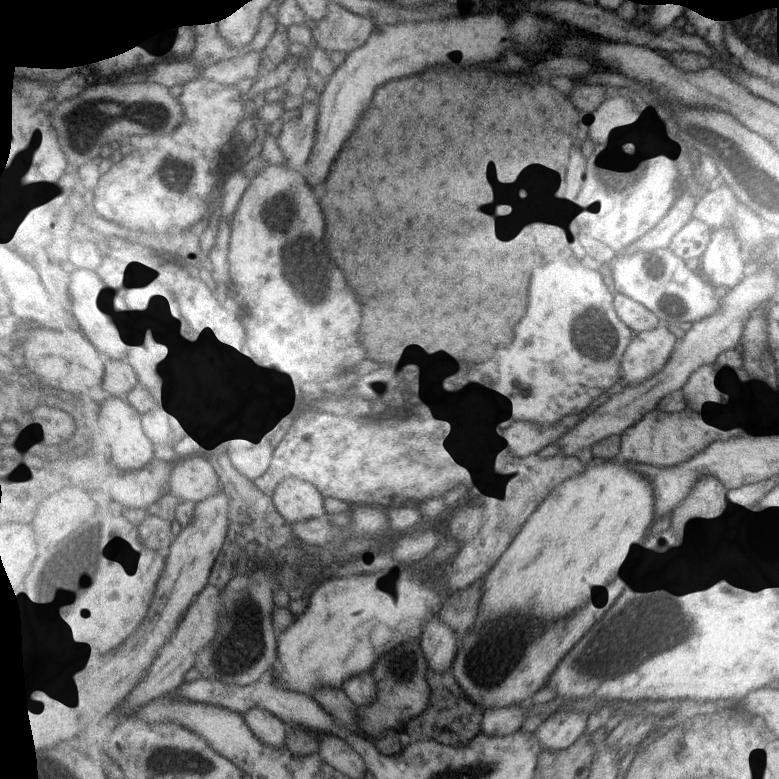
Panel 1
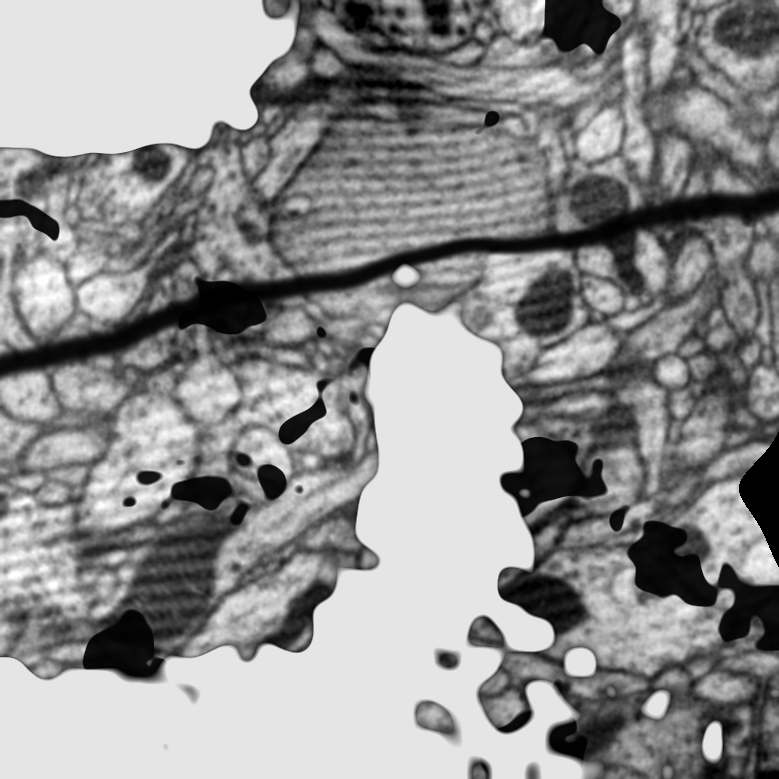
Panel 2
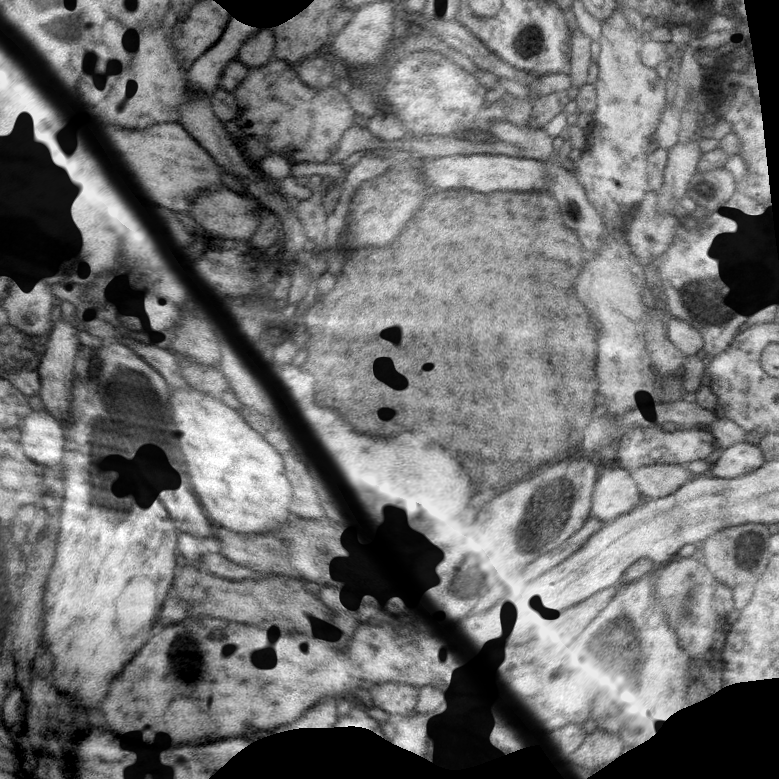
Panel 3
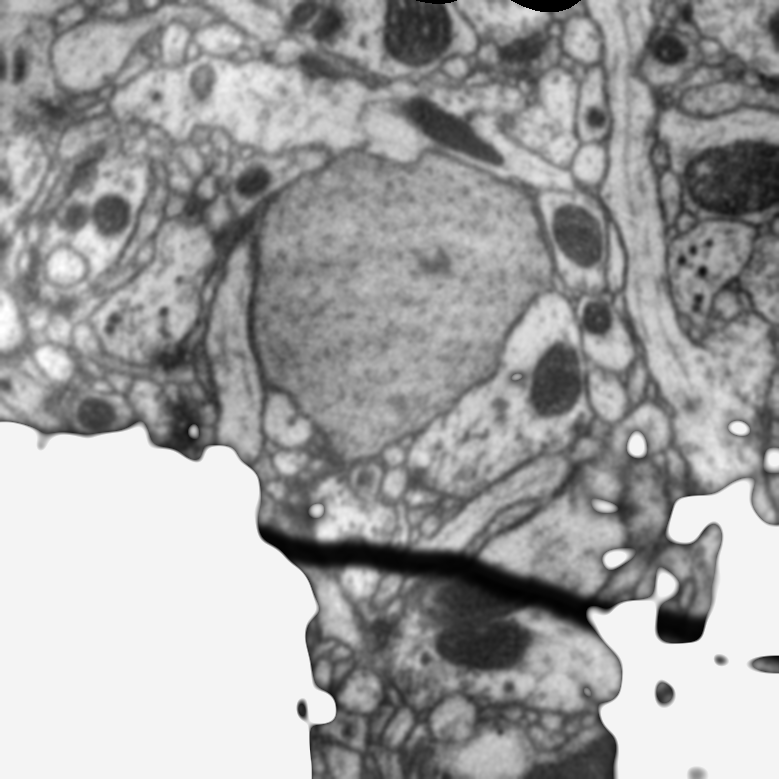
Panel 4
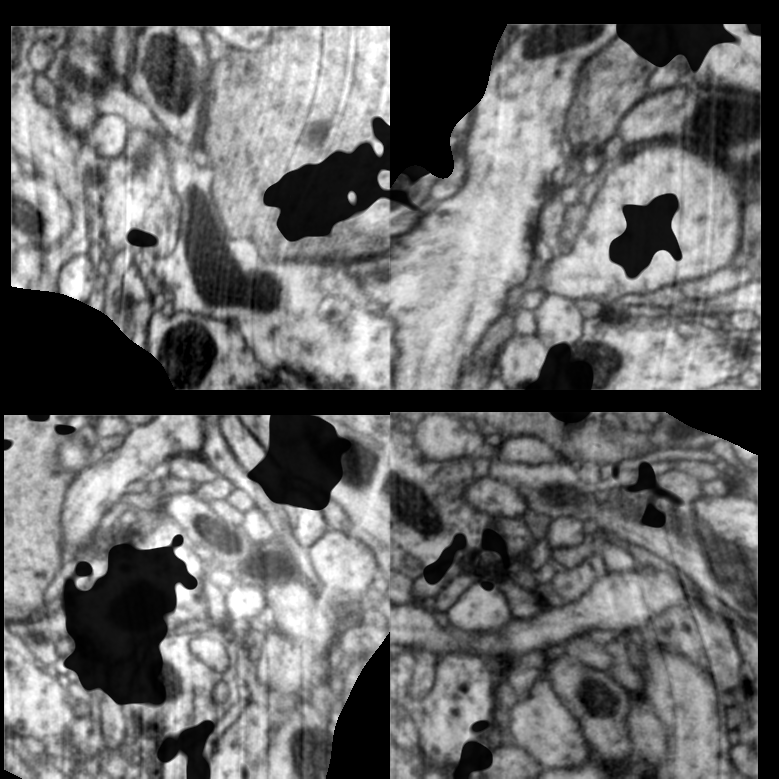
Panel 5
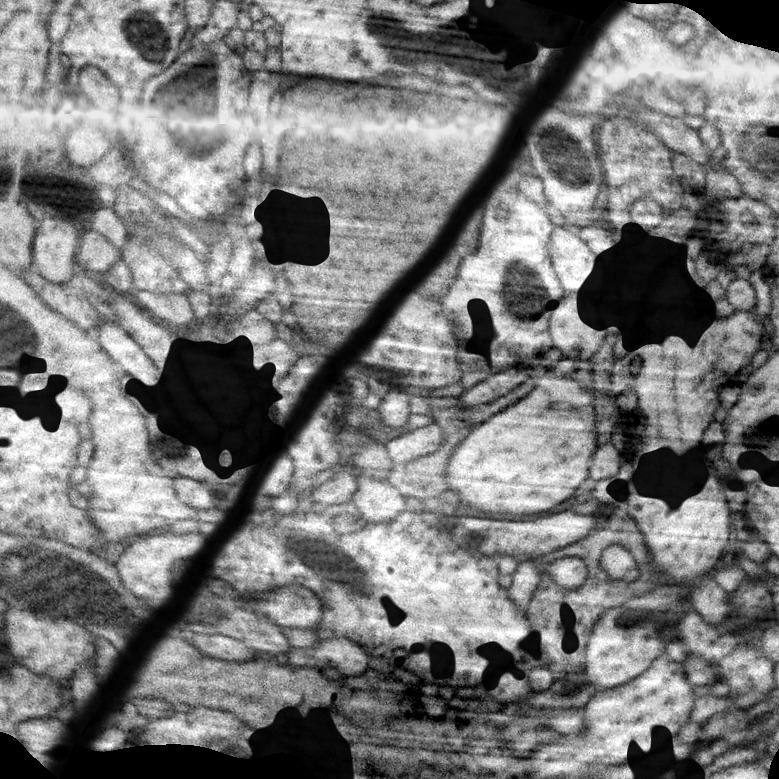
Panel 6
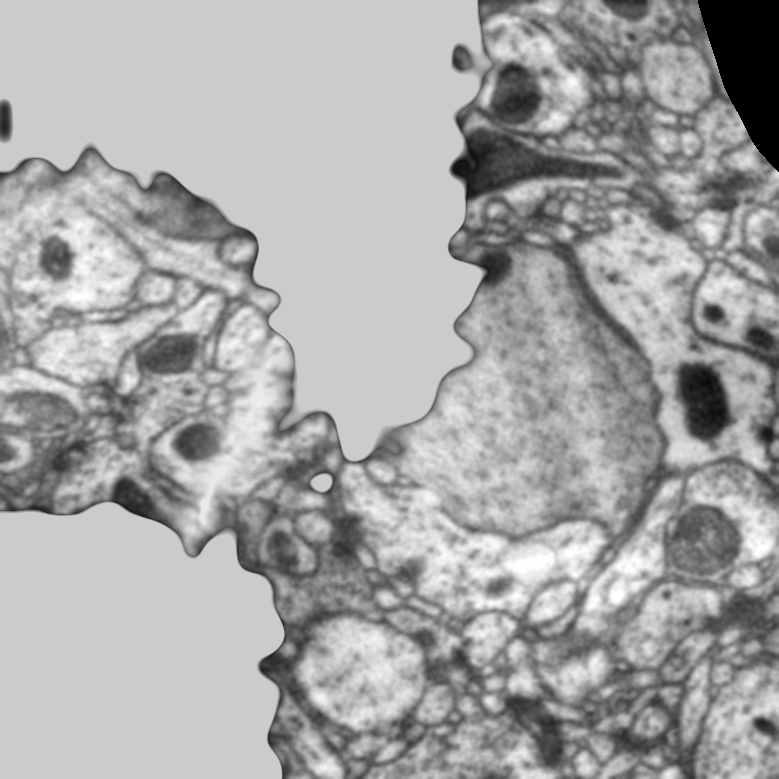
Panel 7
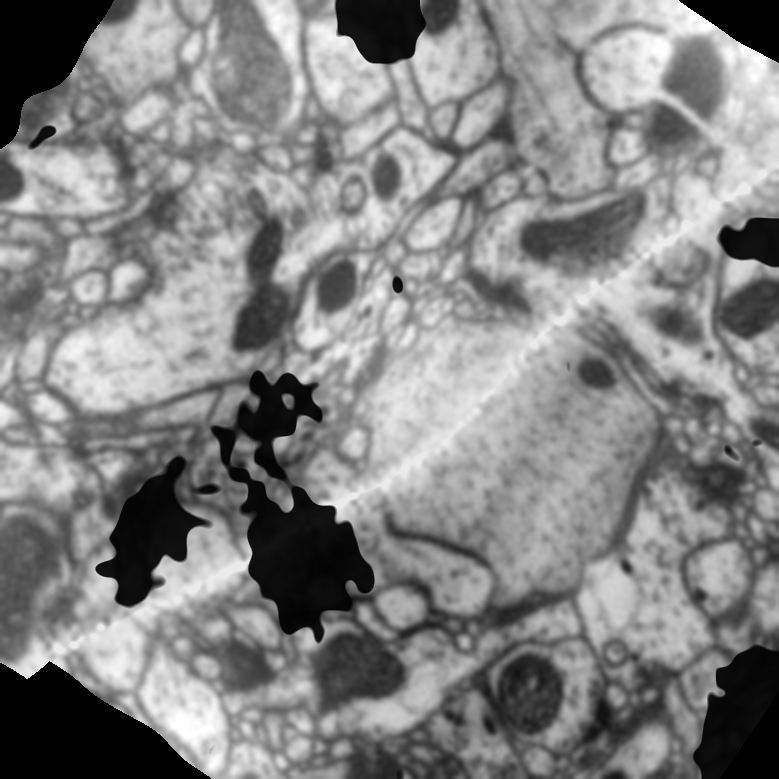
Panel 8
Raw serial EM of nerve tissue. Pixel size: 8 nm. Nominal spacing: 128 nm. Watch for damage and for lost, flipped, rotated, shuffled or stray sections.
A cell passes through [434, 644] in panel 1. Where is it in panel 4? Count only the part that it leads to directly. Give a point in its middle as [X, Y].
[360, 577]

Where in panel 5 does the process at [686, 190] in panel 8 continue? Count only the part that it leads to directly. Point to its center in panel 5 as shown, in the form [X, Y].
[245, 601]

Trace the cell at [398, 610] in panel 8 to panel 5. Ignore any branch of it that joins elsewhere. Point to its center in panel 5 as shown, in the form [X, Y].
[529, 368]

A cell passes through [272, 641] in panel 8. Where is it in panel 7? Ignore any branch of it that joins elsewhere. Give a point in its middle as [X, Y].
[436, 705]

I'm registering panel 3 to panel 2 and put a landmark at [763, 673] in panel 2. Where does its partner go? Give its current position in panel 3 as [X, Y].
[38, 775]

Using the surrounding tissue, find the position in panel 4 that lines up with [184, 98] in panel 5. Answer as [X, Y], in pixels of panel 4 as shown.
[555, 220]

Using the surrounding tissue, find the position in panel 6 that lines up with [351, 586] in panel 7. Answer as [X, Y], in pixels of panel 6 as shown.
[460, 417]

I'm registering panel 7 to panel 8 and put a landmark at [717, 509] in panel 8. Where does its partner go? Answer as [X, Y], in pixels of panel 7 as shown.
[669, 263]

